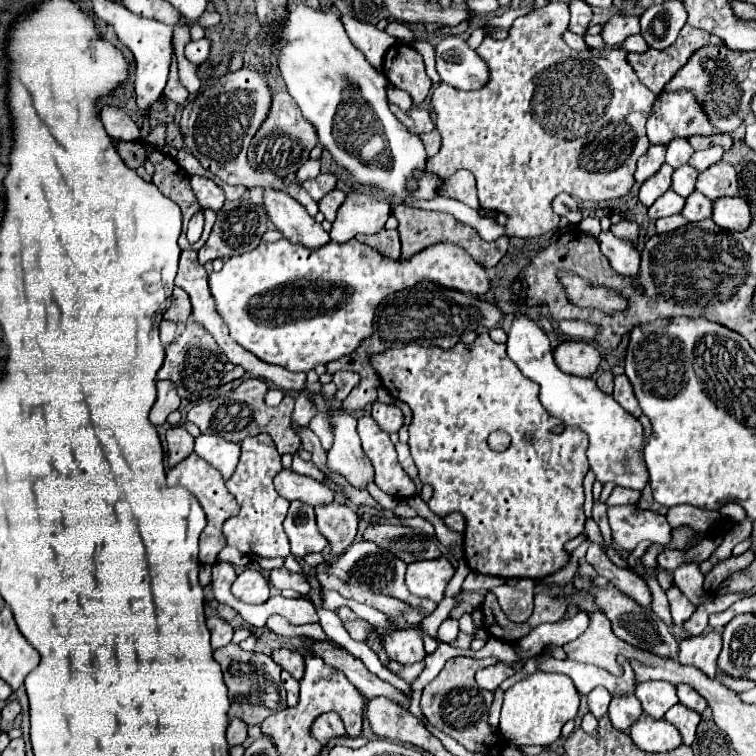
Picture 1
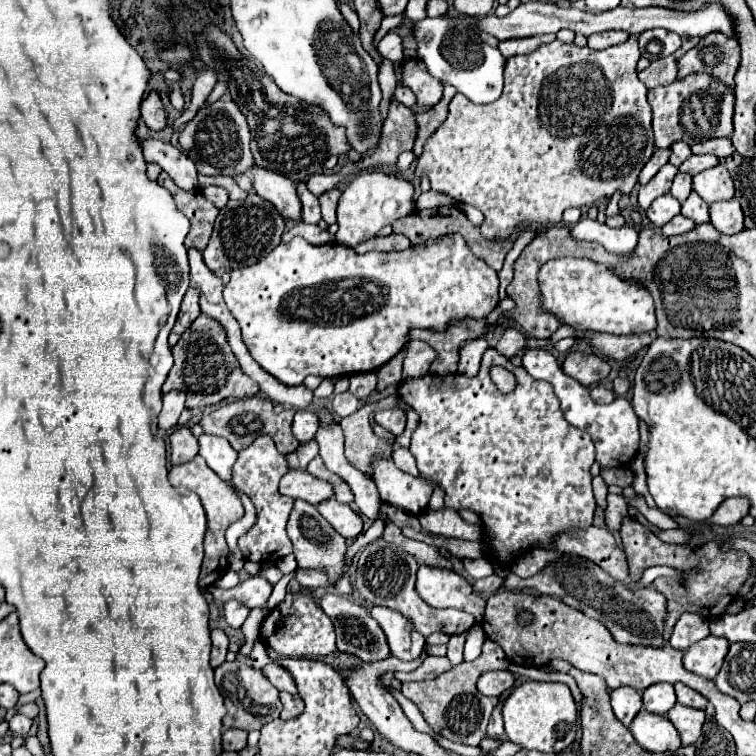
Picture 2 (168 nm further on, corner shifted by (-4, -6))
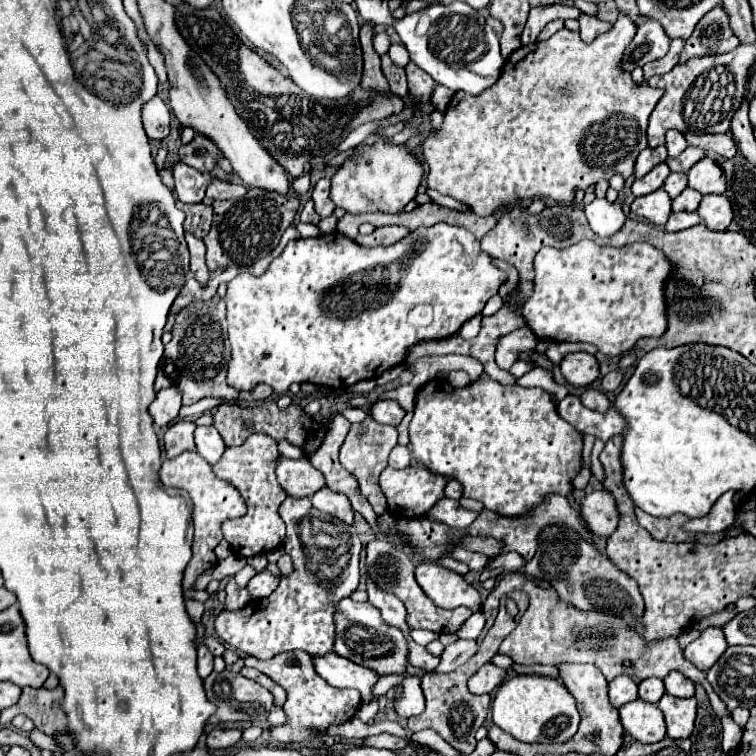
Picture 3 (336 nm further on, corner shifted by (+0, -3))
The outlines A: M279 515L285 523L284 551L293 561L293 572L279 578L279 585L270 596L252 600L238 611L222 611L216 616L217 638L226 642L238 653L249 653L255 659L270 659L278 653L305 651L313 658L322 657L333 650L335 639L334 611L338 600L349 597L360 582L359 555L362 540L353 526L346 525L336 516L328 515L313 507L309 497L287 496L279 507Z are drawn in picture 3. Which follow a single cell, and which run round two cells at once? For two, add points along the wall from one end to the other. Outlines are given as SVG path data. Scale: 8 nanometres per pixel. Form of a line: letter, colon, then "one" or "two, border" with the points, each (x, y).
A: one

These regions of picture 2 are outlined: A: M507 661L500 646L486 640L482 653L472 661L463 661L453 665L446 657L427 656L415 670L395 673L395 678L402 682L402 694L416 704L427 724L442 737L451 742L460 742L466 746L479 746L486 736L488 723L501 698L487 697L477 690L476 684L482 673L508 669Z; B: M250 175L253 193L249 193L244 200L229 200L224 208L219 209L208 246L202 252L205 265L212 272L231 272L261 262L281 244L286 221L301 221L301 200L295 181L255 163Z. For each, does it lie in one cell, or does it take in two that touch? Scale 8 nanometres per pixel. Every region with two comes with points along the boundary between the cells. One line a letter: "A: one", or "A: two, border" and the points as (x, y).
A: two, border (453, 666), (431, 679), (405, 681), (402, 683)
B: two, border (253, 193), (255, 192), (264, 197), (287, 220)

